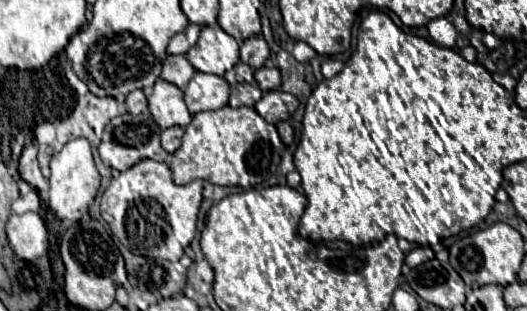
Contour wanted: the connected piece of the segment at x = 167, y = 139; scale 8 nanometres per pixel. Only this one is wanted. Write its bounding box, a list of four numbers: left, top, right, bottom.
[161,126,185,154]

